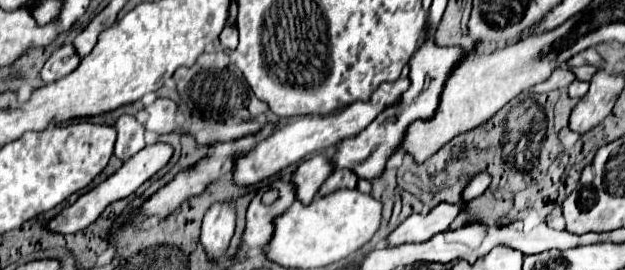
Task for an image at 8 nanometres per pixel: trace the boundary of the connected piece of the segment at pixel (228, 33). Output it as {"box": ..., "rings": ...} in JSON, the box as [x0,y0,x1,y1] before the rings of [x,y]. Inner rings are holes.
{"box":[219,27,237,49],"rings":[[[225,27],[219,35],[219,41],[225,49],[235,49],[237,47],[237,29],[235,27]]]}

